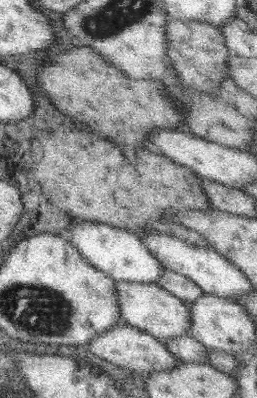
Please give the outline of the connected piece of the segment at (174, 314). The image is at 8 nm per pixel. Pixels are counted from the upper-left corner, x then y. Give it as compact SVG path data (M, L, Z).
M117 281L117 284L119 285L120 310L124 316L123 321L128 325L139 328L164 342L190 335L192 308L188 302L162 288L158 282Z

